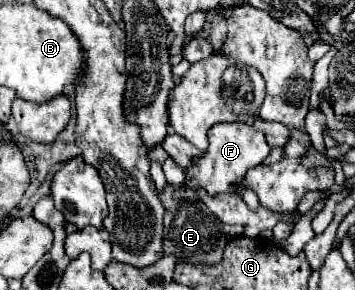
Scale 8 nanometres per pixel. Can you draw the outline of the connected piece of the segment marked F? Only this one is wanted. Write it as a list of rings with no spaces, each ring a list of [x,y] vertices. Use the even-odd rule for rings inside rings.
[[[216,123],[208,131],[208,149],[200,157],[196,157],[196,163],[188,167],[186,171],[186,185],[188,187],[202,187],[208,193],[232,193],[234,185],[238,185],[244,177],[244,173],[250,167],[260,165],[270,155],[270,145],[266,141],[266,135],[258,129],[254,129],[248,123]]]

